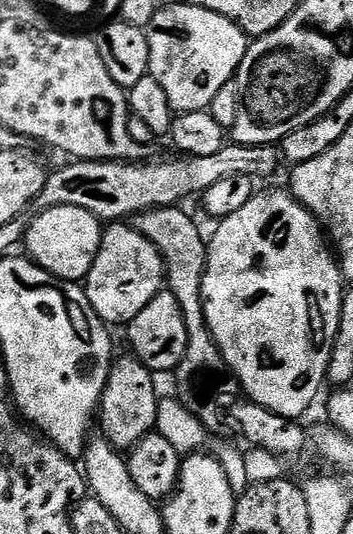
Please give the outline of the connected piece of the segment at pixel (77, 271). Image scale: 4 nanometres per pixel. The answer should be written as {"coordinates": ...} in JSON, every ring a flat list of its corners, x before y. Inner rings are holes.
{"coordinates":[[70,205,42,209,36,216,37,218,29,221,29,229,25,232,23,245,24,248,29,248,28,256,59,279,84,282,101,246,102,222,95,215,91,215,91,211,83,211,83,207]]}

